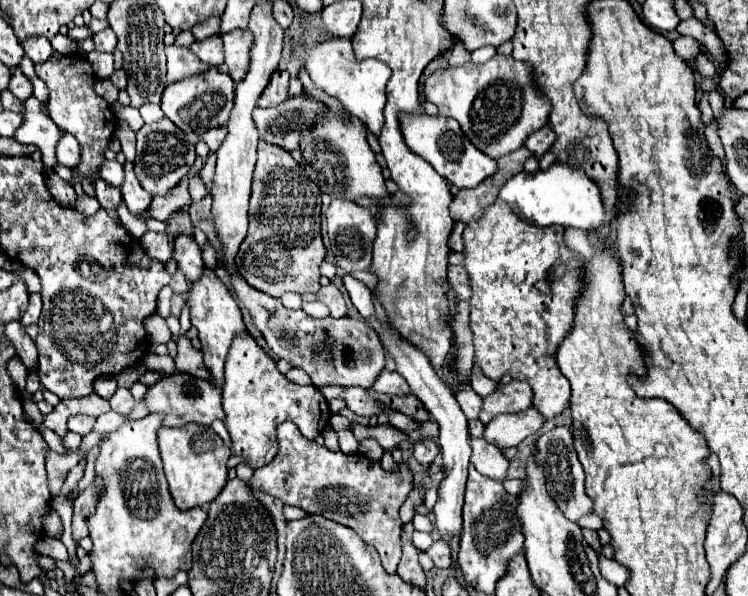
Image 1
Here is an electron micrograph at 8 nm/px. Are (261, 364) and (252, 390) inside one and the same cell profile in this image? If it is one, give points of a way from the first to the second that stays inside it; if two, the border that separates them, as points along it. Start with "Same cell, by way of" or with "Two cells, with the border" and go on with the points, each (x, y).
Same cell, by way of (257, 382)

